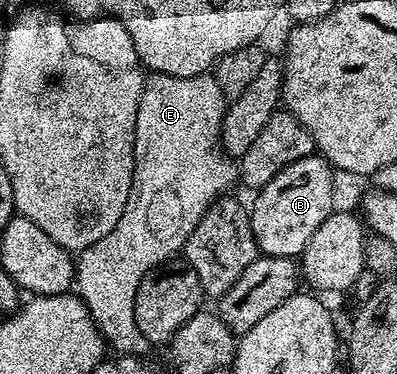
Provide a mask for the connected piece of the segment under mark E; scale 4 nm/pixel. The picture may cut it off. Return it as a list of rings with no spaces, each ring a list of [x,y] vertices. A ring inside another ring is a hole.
[[[145,76],[136,116],[136,173],[130,199],[126,199],[118,227],[98,243],[79,250],[74,261],[75,292],[92,312],[105,342],[111,348],[113,345],[117,354],[149,352],[148,340],[134,323],[134,295],[138,295],[140,280],[167,266],[171,262],[168,260],[183,250],[194,227],[237,180],[237,166],[221,146],[225,110],[226,98],[215,76]]]

